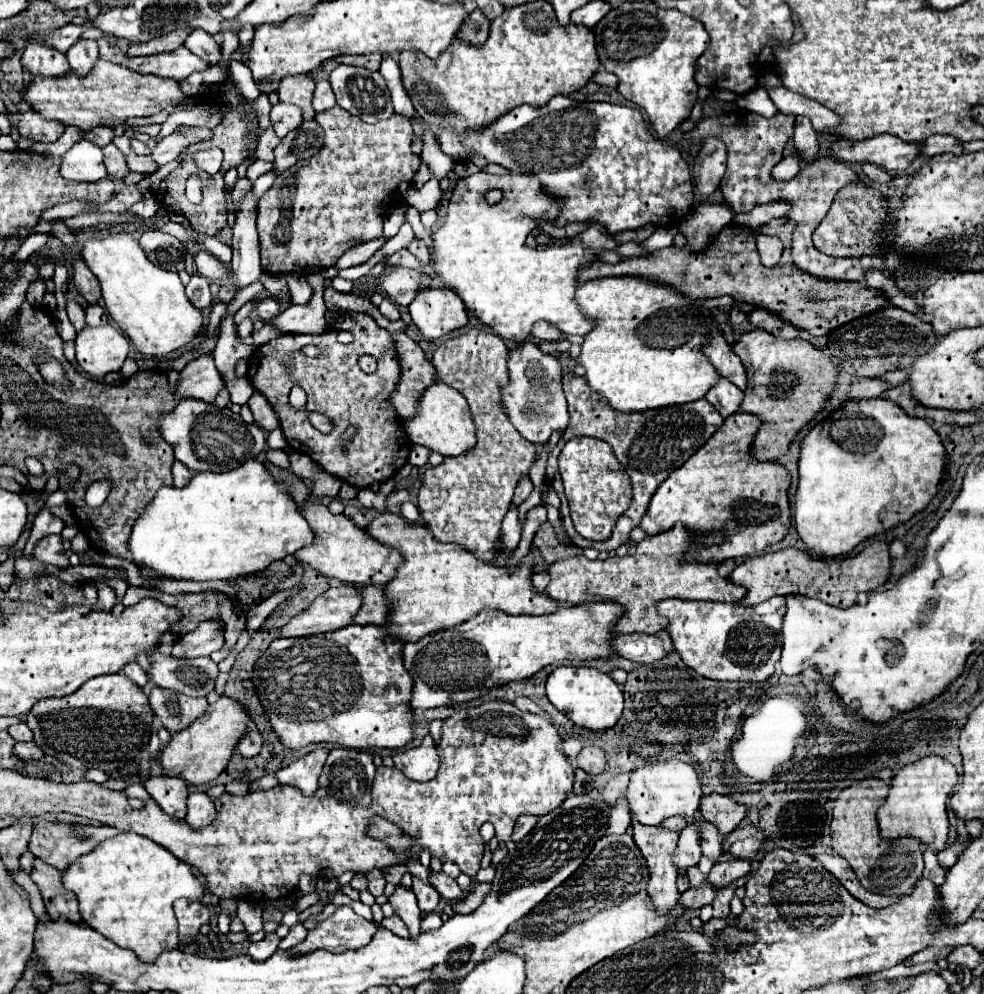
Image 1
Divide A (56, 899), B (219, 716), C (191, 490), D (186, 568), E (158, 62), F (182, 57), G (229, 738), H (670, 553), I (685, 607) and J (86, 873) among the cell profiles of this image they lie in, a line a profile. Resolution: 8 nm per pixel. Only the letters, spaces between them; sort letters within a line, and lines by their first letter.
A
B G
C D
E F
H
I
J

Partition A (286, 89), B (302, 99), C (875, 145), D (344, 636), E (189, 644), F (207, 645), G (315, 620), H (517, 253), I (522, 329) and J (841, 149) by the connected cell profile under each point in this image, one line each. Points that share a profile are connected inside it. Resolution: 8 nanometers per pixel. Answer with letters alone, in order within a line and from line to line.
A B
C J
D
E F
G
H I

